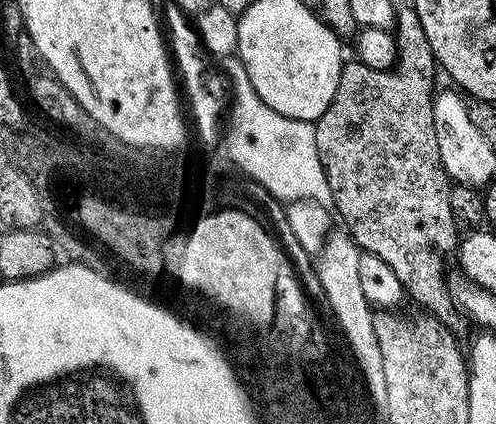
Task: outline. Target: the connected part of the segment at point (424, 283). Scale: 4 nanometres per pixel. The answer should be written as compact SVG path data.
M411 47L408 51L400 50L395 60L394 67L389 71L381 69L369 69L369 65L358 61L344 62L343 71L340 73L340 80L337 83L336 93L333 95L332 103L328 111L322 113L321 117L314 122L315 136L317 137L317 153L321 157L321 165L325 169L325 177L329 181L333 207L344 215L342 226L348 235L355 240L360 252L370 253L378 257L380 263L384 263L388 271L392 271L401 281L404 292L411 295L423 307L428 307L430 314L440 321L455 325L461 319L460 312L451 299L451 289L448 276L443 276L443 262L447 259L447 254L454 252L458 248L461 238L460 228L456 227L453 221L453 209L449 206L449 193L453 186L452 179L447 175L446 169L441 165L441 153L437 149L437 129L433 129L433 90L431 82L435 79L437 64L435 56L426 50L418 51Z

